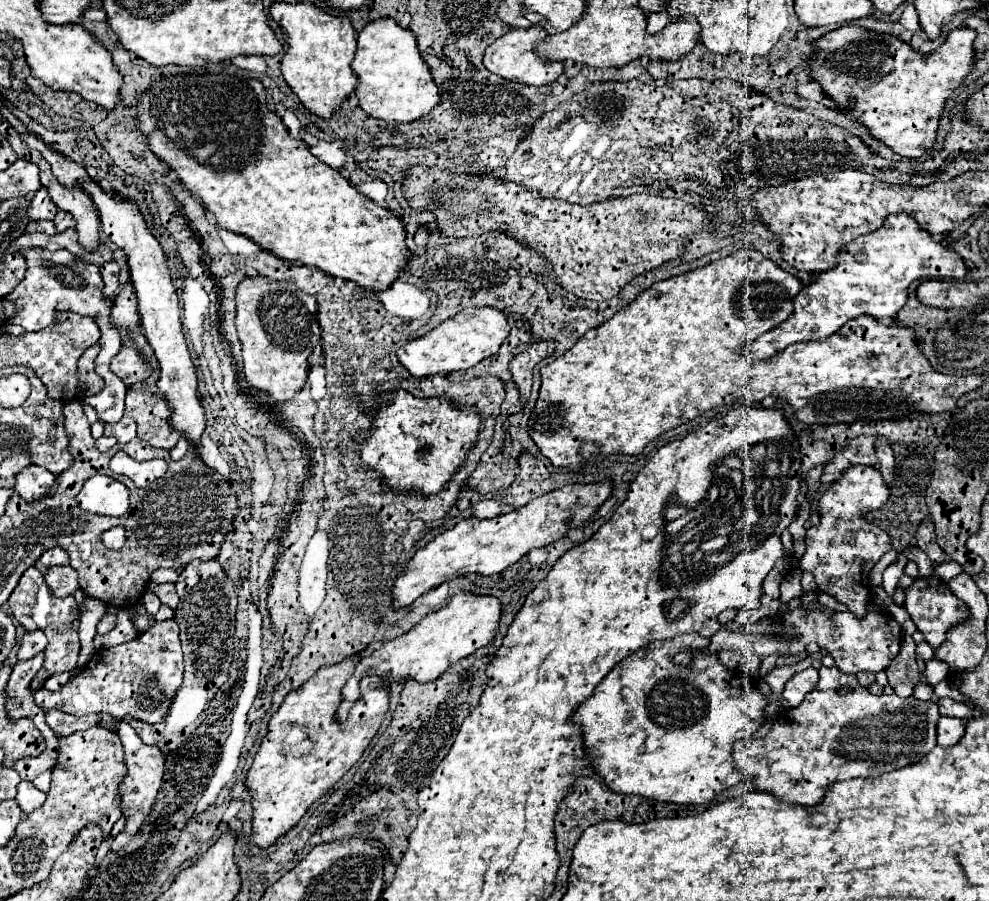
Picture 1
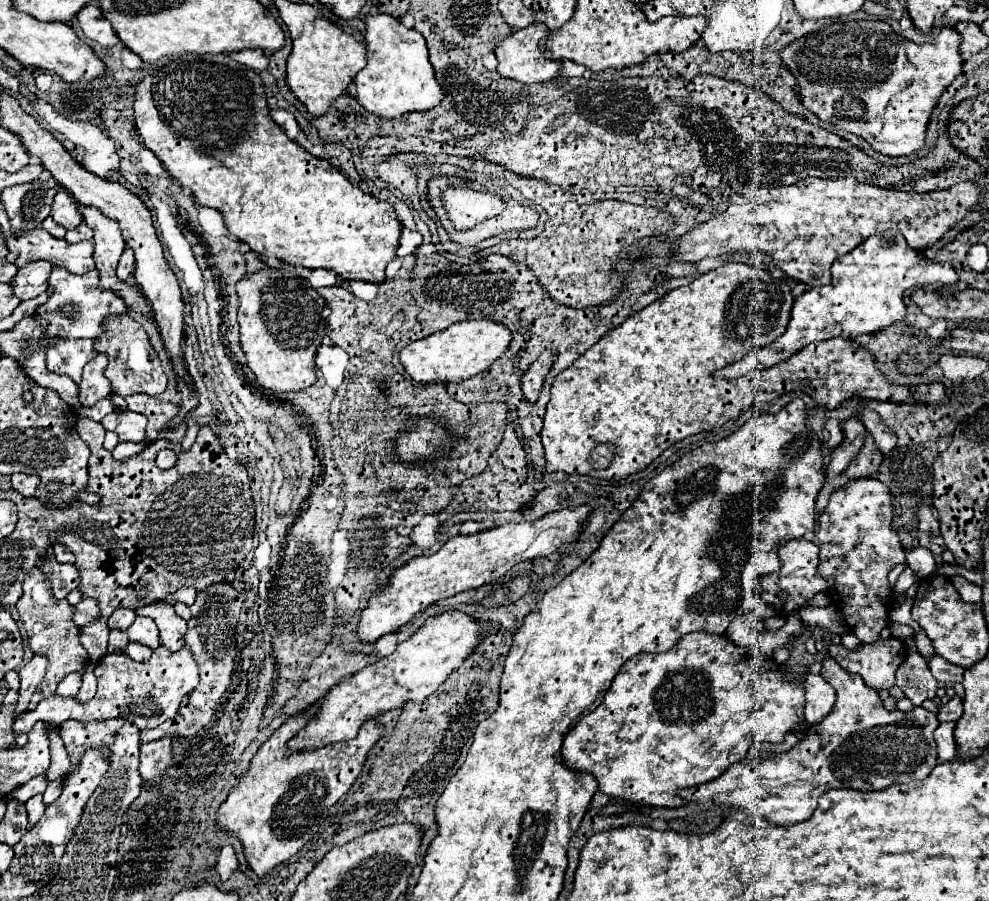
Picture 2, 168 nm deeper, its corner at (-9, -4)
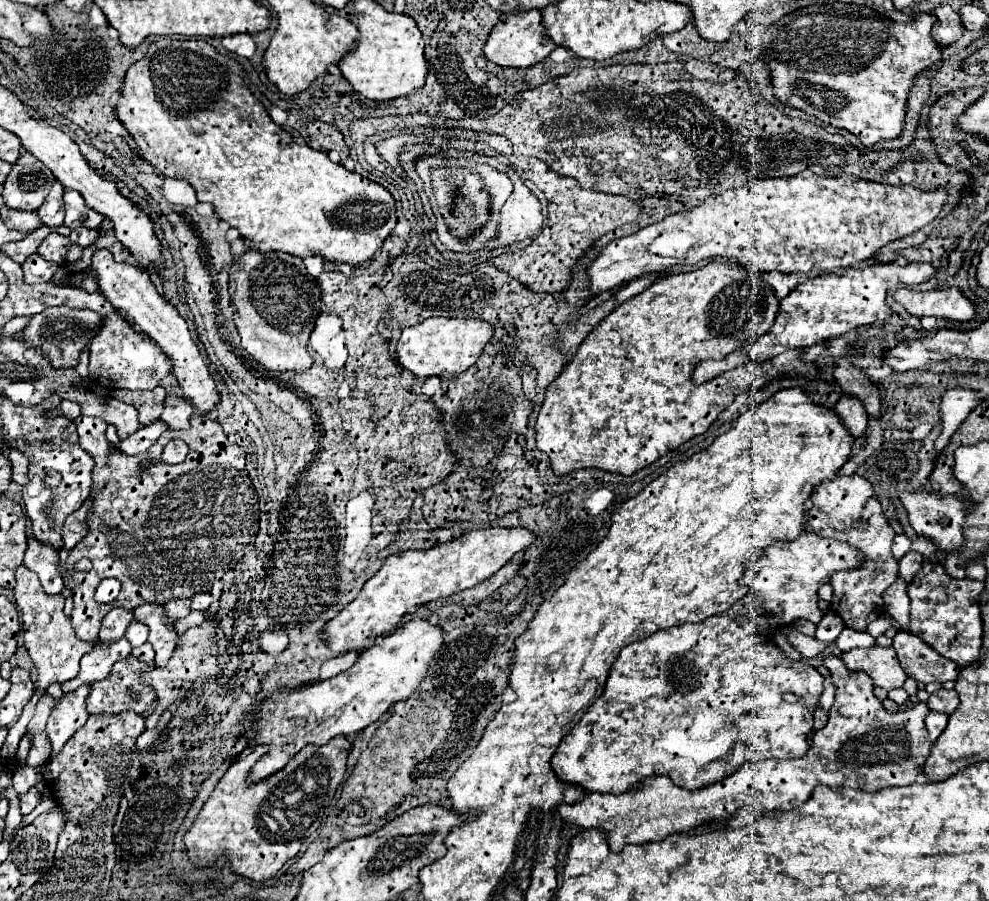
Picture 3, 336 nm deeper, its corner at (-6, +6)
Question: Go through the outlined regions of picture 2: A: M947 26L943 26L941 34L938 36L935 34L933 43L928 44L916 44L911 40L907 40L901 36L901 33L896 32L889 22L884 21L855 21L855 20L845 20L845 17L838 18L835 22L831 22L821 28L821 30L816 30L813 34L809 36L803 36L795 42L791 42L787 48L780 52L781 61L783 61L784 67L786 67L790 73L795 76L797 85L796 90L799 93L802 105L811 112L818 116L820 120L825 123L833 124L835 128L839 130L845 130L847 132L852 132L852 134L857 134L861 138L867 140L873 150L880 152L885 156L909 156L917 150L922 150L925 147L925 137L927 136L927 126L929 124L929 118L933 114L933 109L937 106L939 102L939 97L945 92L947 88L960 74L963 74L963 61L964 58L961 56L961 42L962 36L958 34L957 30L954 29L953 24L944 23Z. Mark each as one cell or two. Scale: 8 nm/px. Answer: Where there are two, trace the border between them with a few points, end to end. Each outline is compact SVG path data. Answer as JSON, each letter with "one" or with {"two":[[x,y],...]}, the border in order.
{"A":"one"}

